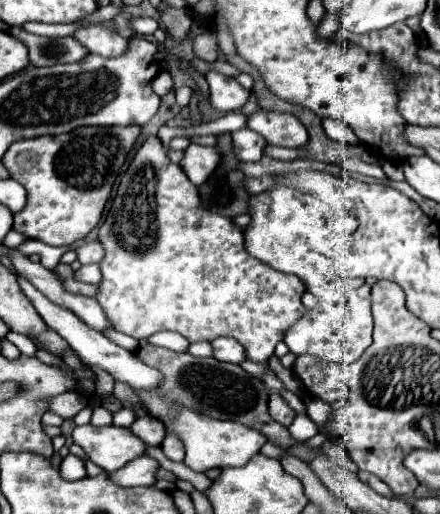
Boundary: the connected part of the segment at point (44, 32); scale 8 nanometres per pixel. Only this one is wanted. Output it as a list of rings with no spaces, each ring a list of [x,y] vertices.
[[[36,22],[24,24],[24,30],[34,32],[38,36],[52,36],[52,38],[68,36],[68,34],[76,32],[78,28],[80,28],[80,24],[36,24]]]

